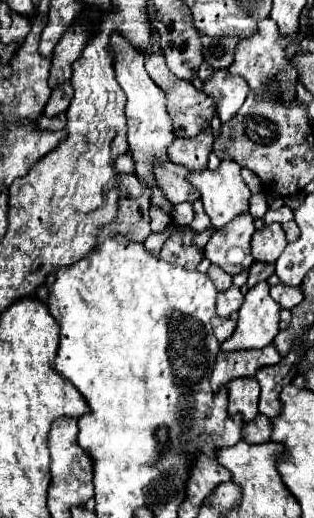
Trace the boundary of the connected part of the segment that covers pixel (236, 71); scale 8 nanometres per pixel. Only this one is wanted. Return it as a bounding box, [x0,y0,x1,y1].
[229,17,297,99]

